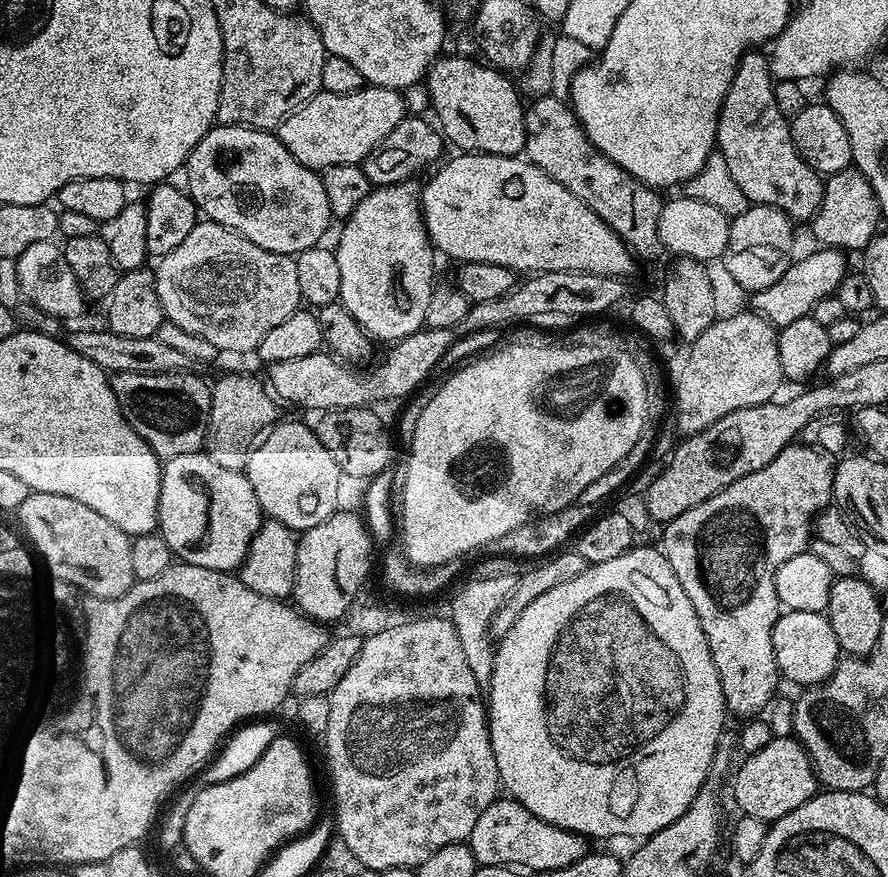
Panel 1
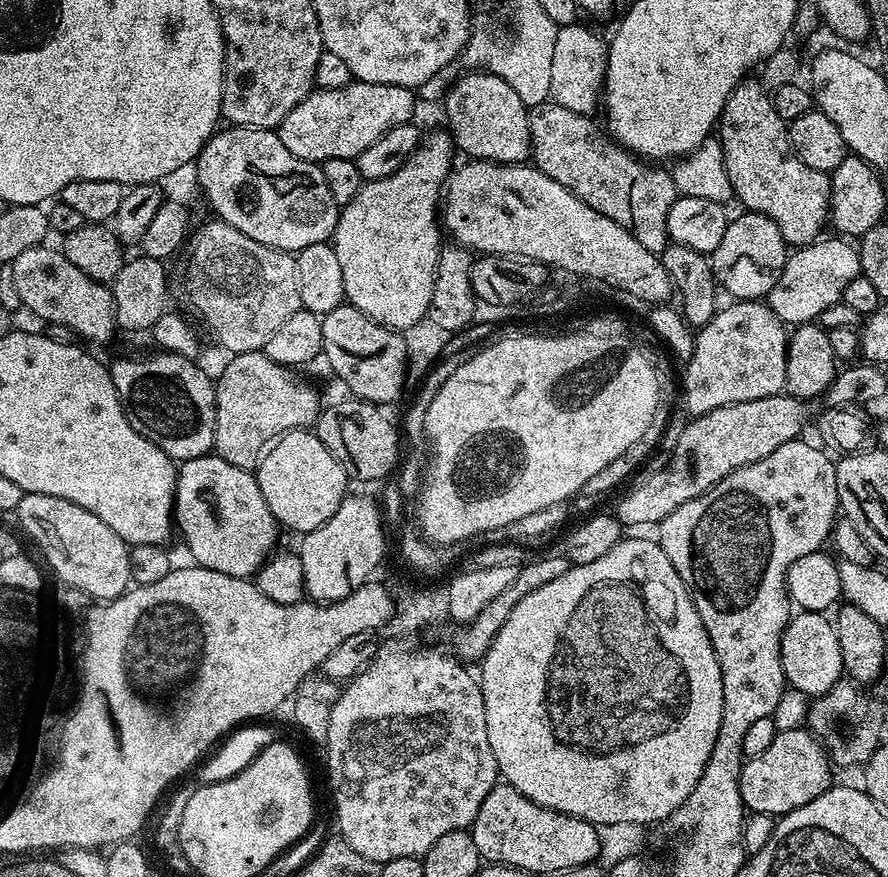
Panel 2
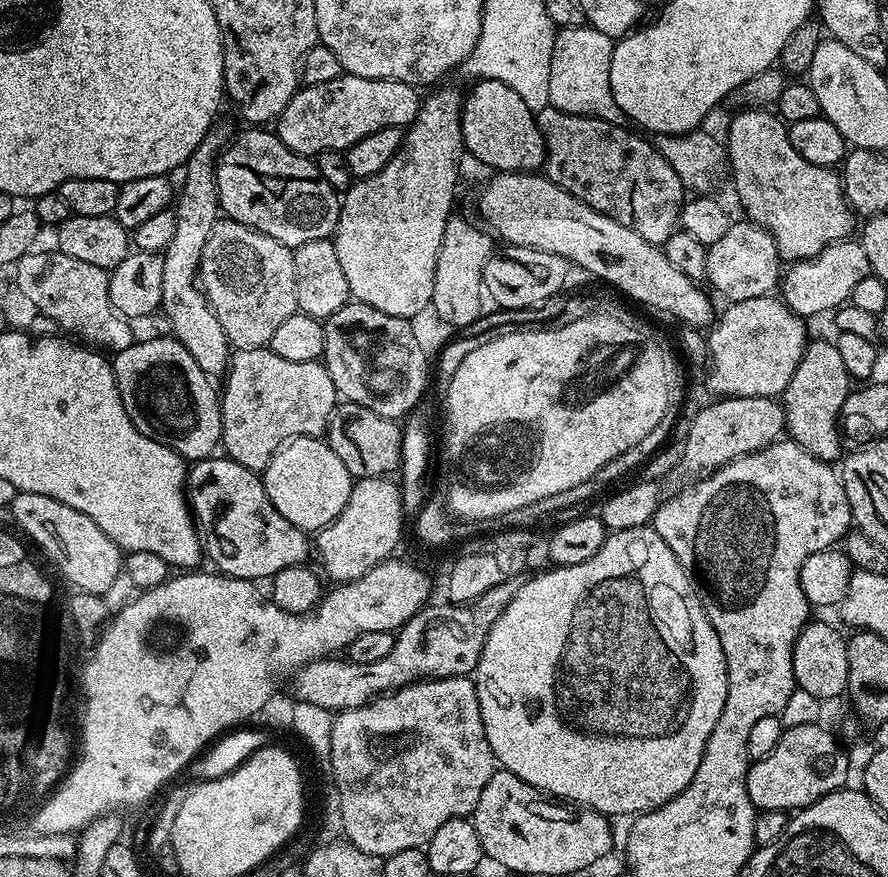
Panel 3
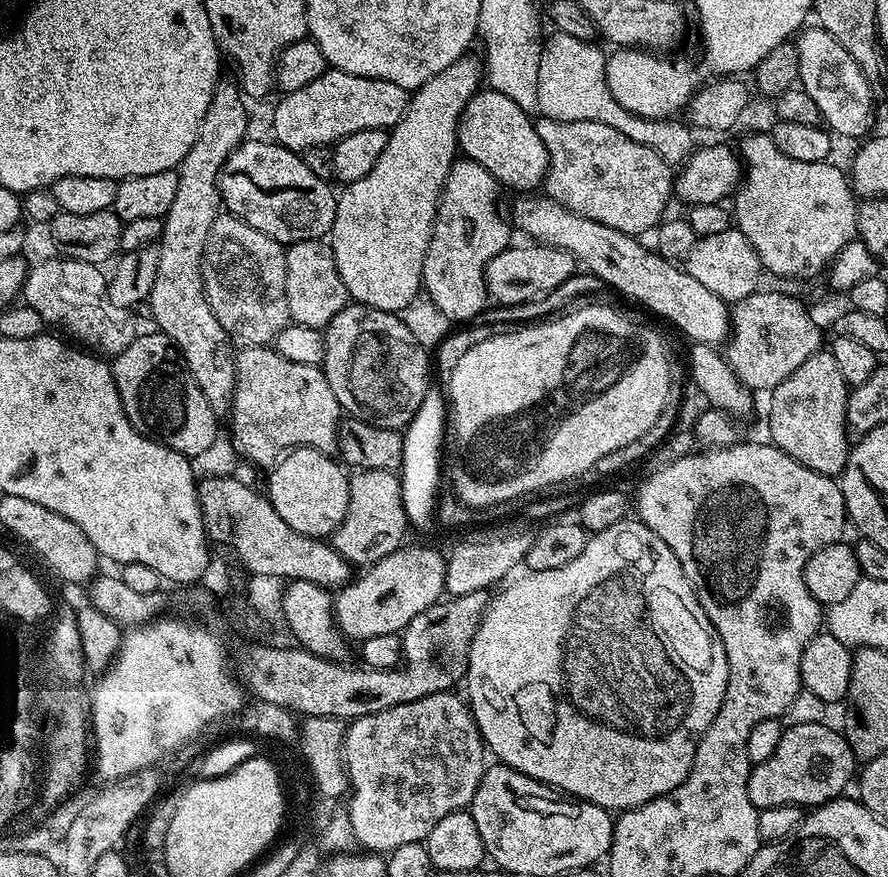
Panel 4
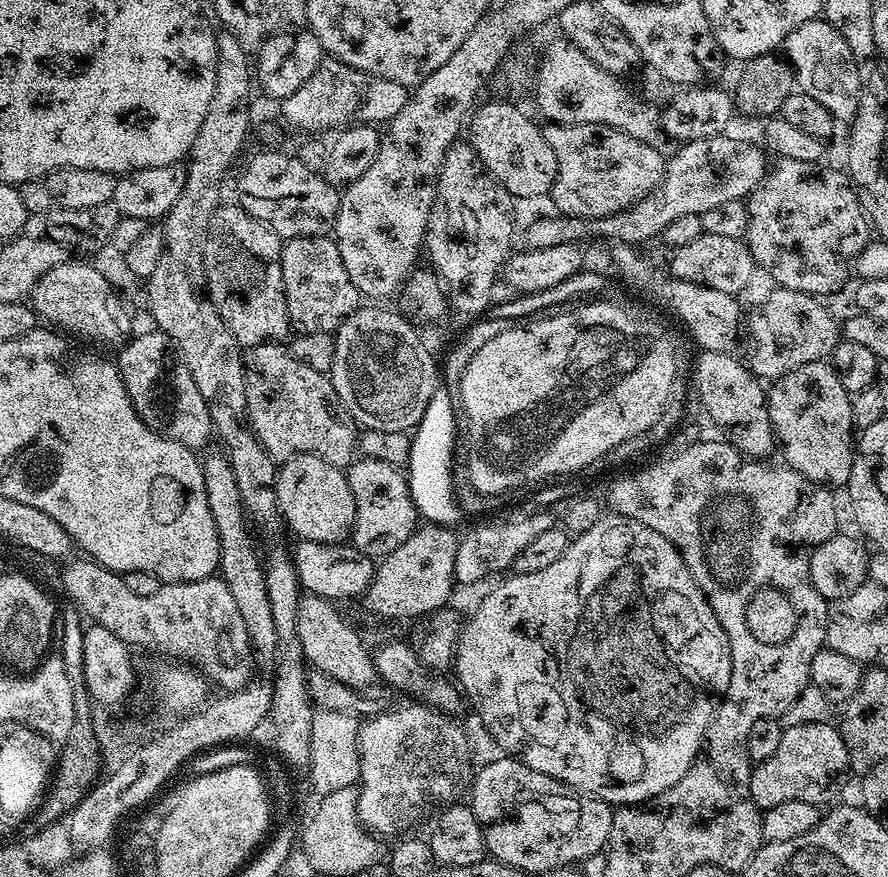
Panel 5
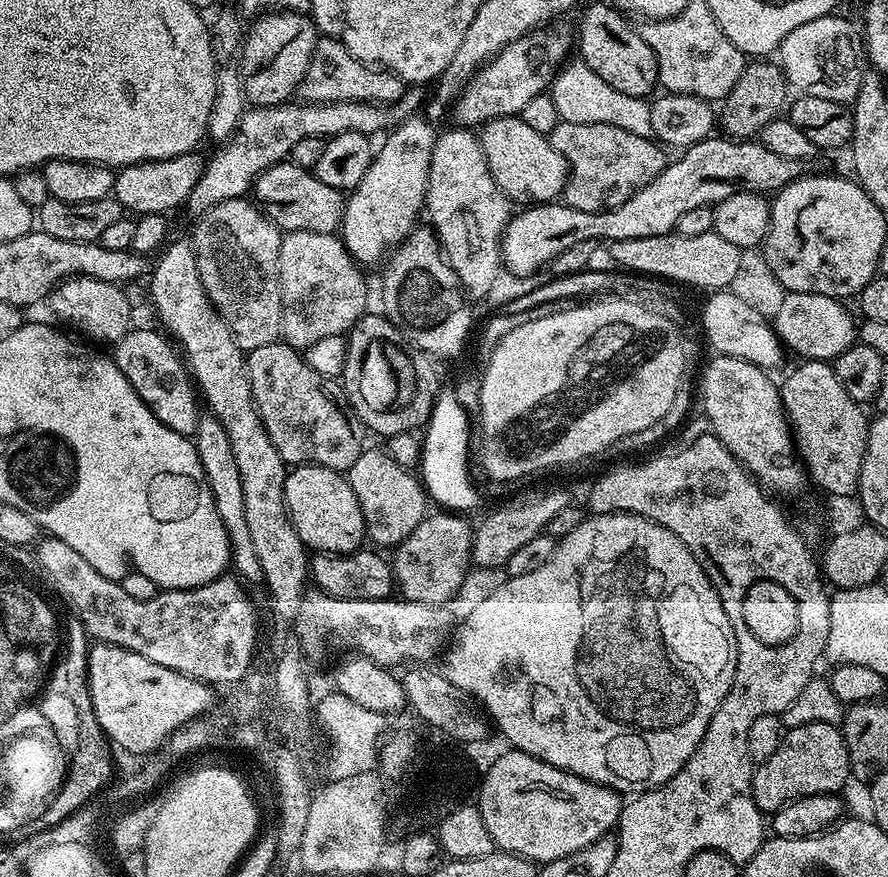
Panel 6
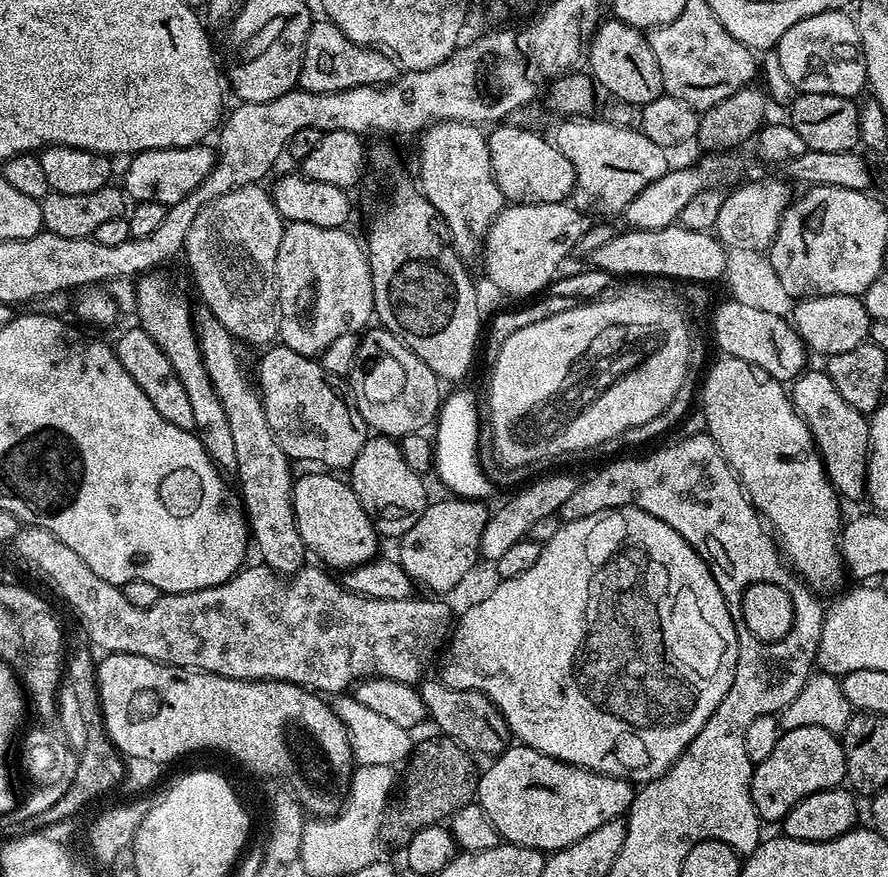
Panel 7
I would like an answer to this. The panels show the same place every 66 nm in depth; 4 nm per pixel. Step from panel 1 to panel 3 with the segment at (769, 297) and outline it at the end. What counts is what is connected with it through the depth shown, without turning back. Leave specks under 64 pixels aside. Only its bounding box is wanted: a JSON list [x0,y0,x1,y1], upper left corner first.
[782,238,870,318]

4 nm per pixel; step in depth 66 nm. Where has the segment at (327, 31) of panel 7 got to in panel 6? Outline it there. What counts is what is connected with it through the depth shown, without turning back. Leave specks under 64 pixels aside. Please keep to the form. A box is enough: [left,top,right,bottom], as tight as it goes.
[298,38,406,105]

